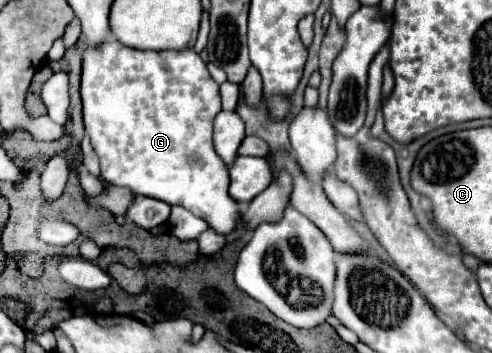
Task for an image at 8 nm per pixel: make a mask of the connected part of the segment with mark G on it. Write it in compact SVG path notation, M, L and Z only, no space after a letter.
M110 39L110 41L106 41L106 45L98 45L98 49L88 47L86 53L82 55L80 95L82 95L84 129L86 129L86 135L90 137L90 143L94 145L94 151L98 153L104 181L108 181L112 185L118 185L118 187L126 187L134 195L146 195L146 197L154 197L154 199L160 199L160 201L168 201L168 205L182 205L184 209L188 209L190 213L204 219L210 227L214 227L222 235L230 233L236 227L236 223L240 219L240 211L238 211L238 203L228 195L228 183L230 183L228 165L218 157L218 153L212 145L212 125L214 125L212 121L214 121L216 113L222 109L220 107L218 83L210 77L210 73L206 69L206 63L202 63L202 57L198 53L194 53L192 49L186 49L186 51L144 51L144 49L126 47L126 45L118 43L116 39Z

